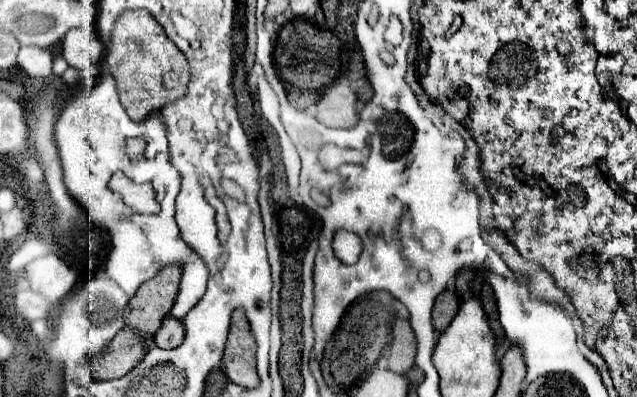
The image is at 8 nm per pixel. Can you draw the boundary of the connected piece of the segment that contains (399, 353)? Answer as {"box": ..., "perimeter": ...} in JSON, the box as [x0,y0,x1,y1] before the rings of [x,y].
{"box":[388,318,416,374],"perimeter":[[[396,318],[394,322],[394,340],[390,348],[388,368],[396,370],[398,374],[406,374],[414,366],[416,358],[416,336],[408,320]]]}

